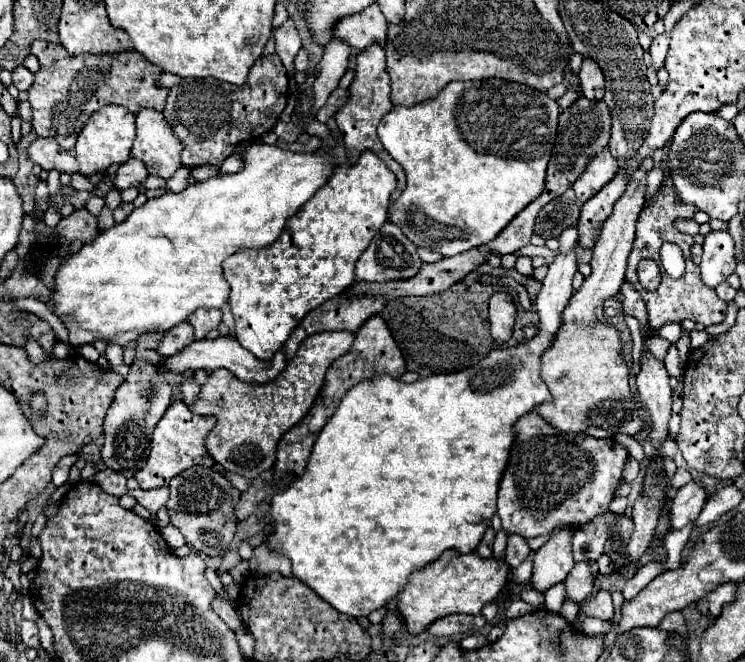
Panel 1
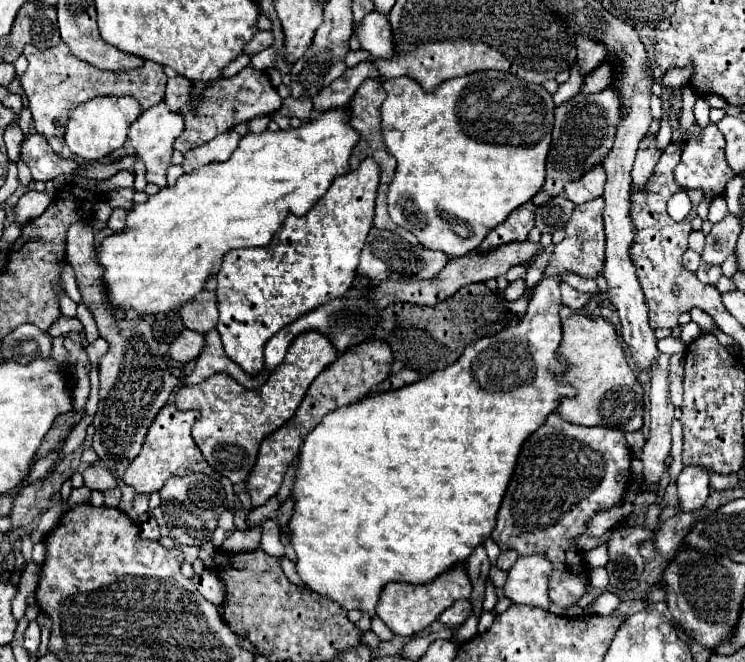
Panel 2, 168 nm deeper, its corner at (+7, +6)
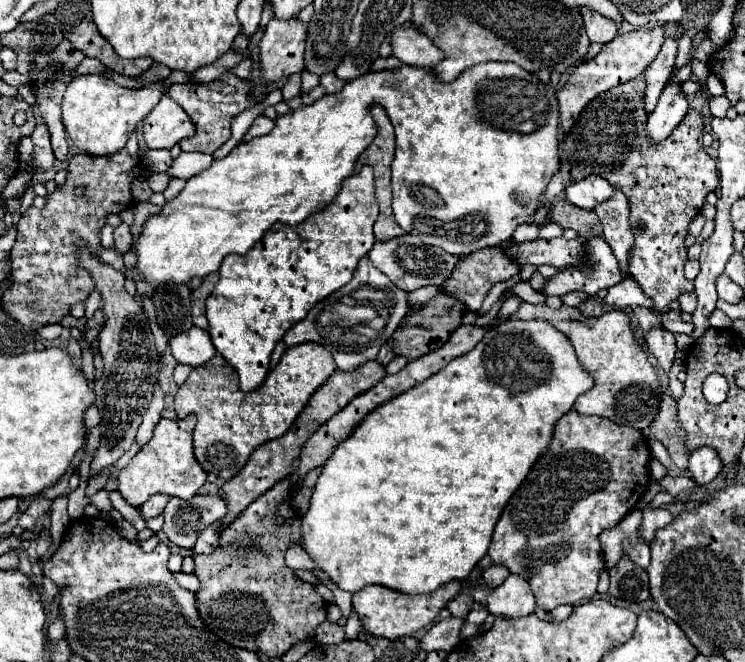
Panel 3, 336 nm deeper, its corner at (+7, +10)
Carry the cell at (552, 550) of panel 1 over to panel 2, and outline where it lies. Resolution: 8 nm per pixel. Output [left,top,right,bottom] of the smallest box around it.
[504,556,552,610]

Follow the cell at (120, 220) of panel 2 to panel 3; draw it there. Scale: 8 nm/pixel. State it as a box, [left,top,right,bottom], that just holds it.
[114,222,132,254]

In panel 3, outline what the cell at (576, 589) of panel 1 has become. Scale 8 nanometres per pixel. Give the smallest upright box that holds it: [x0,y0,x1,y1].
[638,508,672,544]

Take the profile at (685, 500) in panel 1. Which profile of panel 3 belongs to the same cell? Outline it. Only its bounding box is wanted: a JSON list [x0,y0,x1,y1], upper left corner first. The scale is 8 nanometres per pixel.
[688,446,722,486]

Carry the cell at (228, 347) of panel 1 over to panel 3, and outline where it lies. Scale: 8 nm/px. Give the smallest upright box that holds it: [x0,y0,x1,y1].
[284,258,408,370]

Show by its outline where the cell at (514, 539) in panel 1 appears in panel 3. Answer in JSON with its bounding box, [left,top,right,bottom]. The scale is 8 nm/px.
[484,564,508,588]

